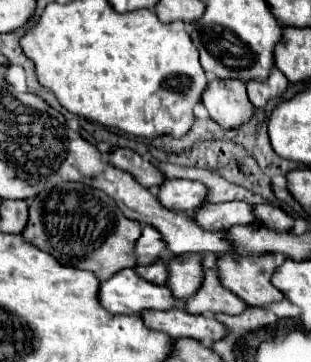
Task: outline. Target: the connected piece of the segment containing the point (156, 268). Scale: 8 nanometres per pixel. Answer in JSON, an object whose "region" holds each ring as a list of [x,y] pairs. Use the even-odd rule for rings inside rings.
{"region":[[[158,260],[150,266],[136,266],[134,268],[142,278],[146,278],[148,282],[154,282],[154,284],[166,284],[166,262]]]}

